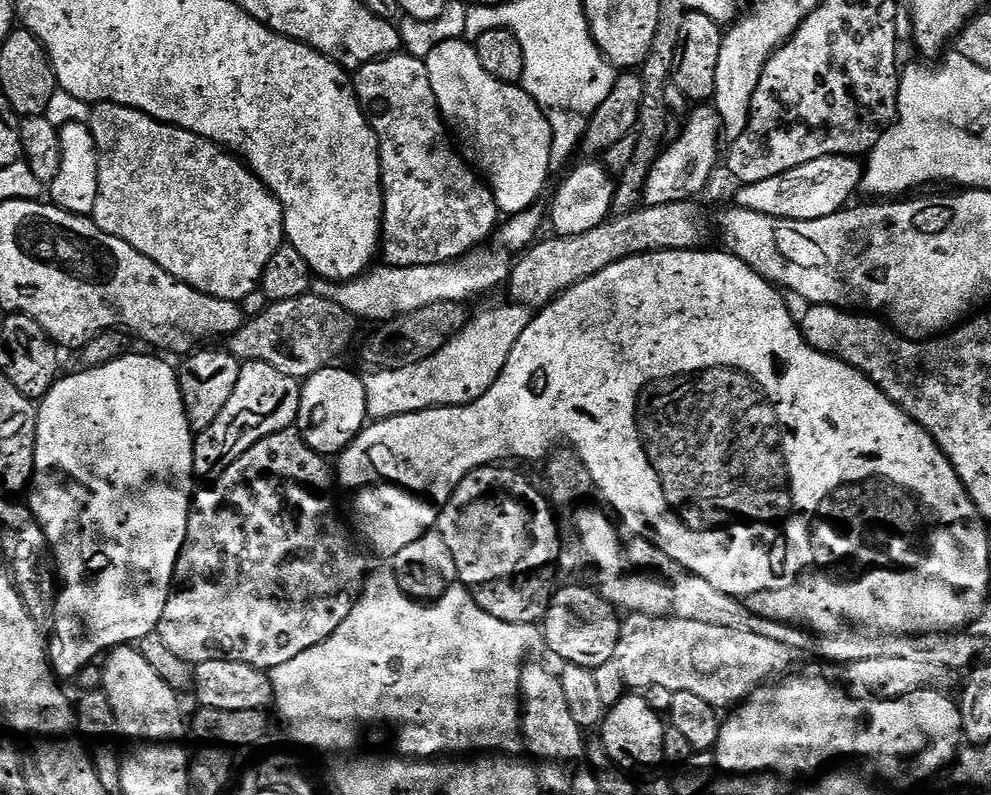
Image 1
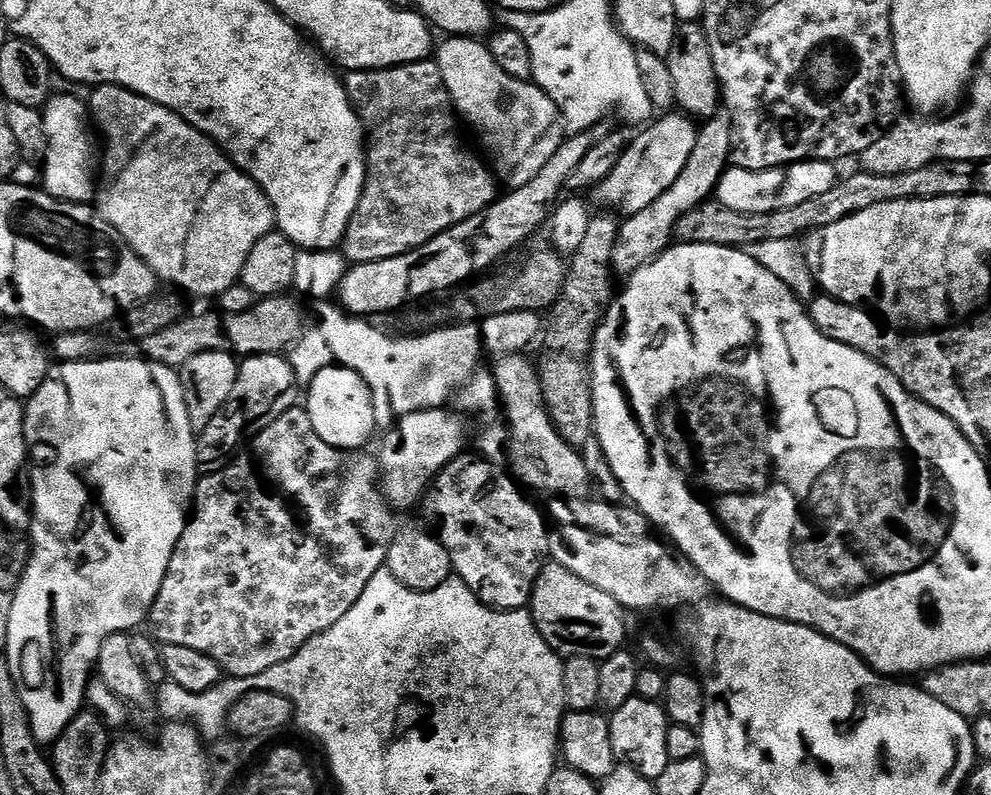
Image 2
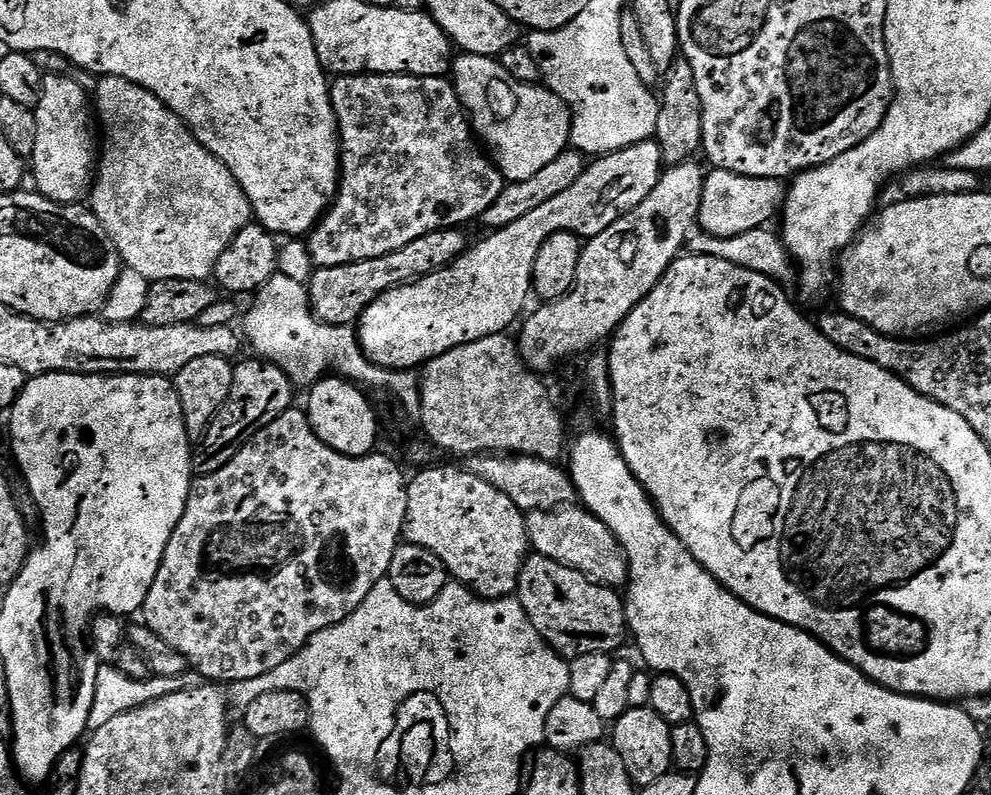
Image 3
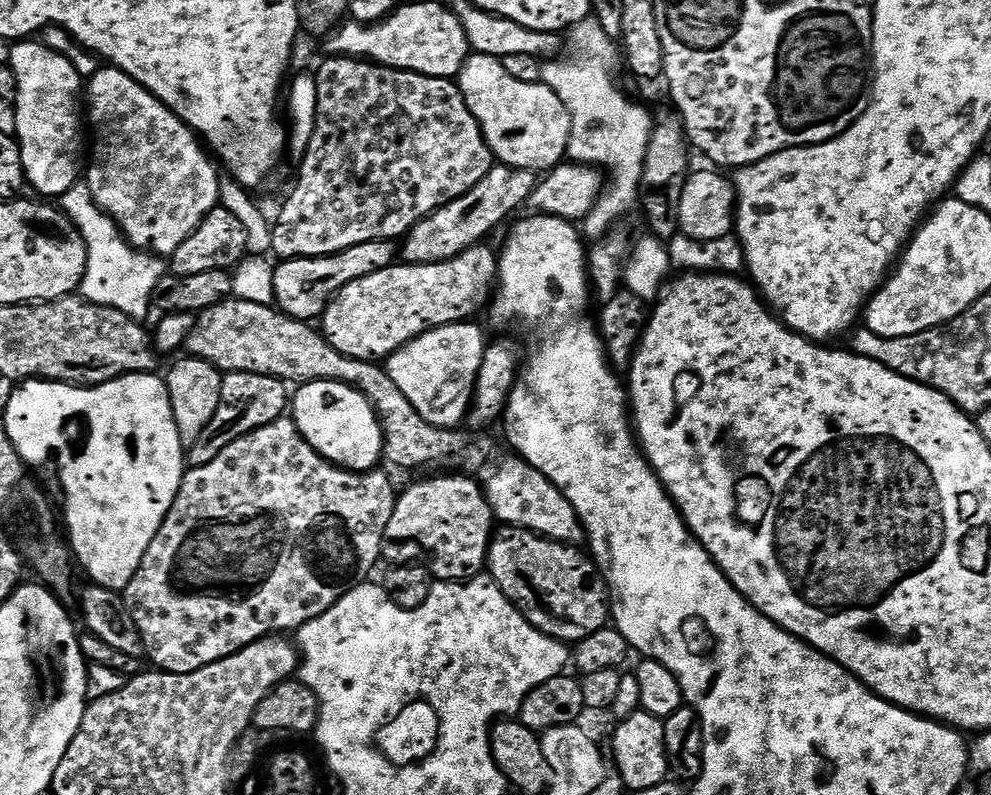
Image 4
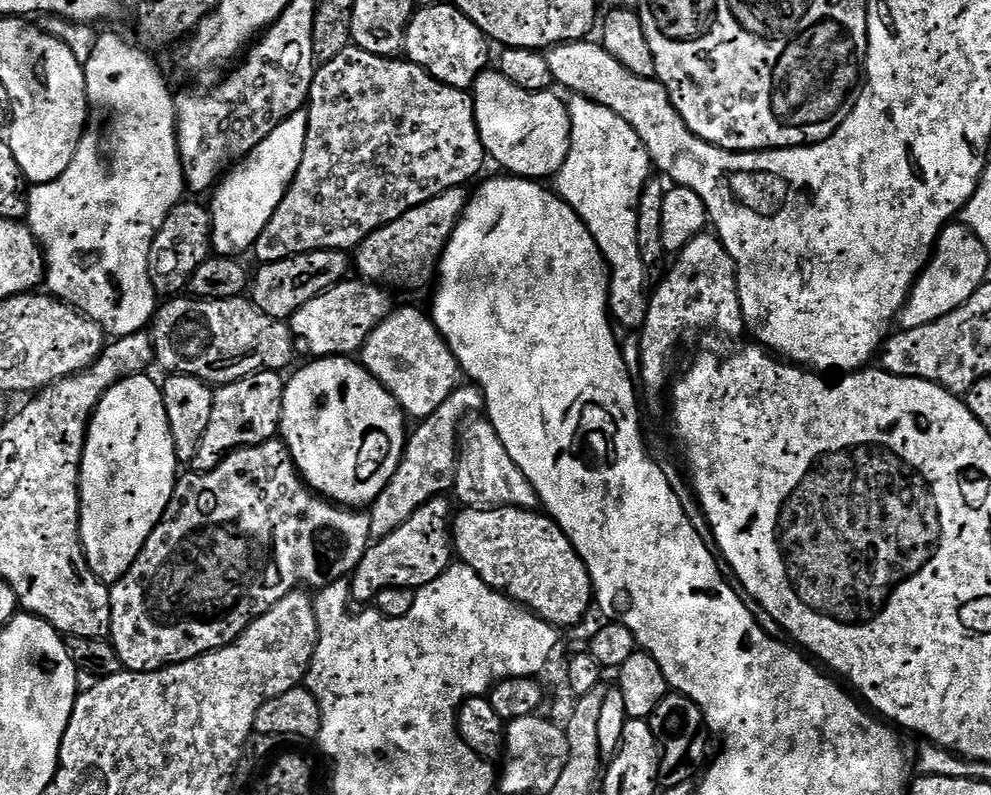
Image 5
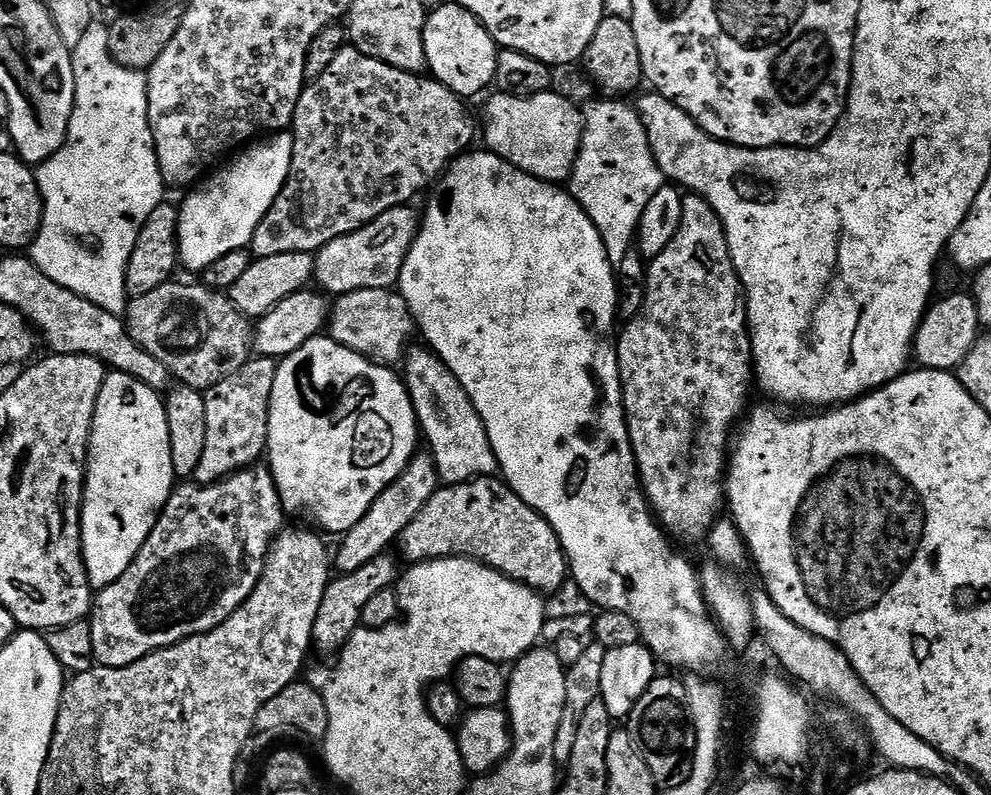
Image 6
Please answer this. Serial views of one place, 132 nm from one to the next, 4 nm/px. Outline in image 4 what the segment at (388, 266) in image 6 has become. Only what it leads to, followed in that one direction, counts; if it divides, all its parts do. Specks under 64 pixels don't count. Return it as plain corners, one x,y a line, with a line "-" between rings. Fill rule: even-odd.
497,163
462,198
442,206
422,222
418,222
408,231
402,240
402,260
405,264
437,264
446,262
466,250
477,247
511,212
516,212
527,205
530,194
538,183
537,173
525,168
509,168
-
404,244
404,248
403,248

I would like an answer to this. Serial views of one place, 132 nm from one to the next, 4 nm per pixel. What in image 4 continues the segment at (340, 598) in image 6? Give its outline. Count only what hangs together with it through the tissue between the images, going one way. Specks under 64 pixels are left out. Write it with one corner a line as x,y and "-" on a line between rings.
444,474
433,480
420,480
408,489
401,491
396,497
394,514
390,514
390,522
384,535
385,561
392,566
401,564
423,564
429,574
440,582
467,582
475,580
485,571
488,562
488,545
494,535
494,517
488,499
484,496
483,487
475,484
468,474

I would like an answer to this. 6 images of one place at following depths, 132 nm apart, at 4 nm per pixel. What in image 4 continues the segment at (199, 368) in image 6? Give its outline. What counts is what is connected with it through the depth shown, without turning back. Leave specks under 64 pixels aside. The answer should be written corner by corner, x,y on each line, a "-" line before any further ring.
229,298
196,316
196,325
194,330
190,330
184,348
189,357
210,362
225,374
257,372
275,380
296,380
297,385
312,380
333,380
358,389
370,402
380,423
384,435
383,459
389,460
396,468
428,468
431,464
445,464
448,467
445,469
460,474
477,474
489,467
492,444
484,437
487,435
464,434
456,428
439,428
426,422
426,418
410,406
410,398
394,386
394,378
390,378
387,367
371,360
355,360
334,350
334,346
326,342
323,331
316,329
315,332
312,328
315,327
311,323
293,320
275,307

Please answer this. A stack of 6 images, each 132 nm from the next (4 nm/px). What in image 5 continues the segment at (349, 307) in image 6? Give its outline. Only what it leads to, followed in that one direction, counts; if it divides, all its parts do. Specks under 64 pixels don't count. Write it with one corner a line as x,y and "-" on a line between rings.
393,307
391,314
366,338
358,360
396,399
401,409
409,417
415,418
434,414
434,410
450,398
462,376
460,364
444,340
444,335
436,329
431,315
416,308

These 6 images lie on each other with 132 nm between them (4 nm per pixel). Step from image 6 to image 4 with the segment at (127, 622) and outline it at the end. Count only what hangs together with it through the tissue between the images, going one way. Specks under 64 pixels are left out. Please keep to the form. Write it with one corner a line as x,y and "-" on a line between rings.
285,414
272,424
262,426
226,446
214,462
201,468
188,468
184,481
180,483
178,494
174,498
174,506
170,506
170,514
162,522
158,534
154,534
154,542
150,542
150,550
146,550
146,558
142,558
142,566
134,574
134,578
122,589
122,604
134,618
134,626
140,635
144,647
144,656
152,659
151,667
161,672
174,674
190,674
194,670
202,670
202,666
210,666
222,658
230,658
230,654
238,654
246,648
263,640
265,636
288,634
288,631
299,630
303,624
317,620
334,602
338,602
351,588
365,583
376,563
381,563
384,550
384,535
390,522
390,514
394,514
398,488
381,470
371,472
349,472
322,458
310,446
298,430
291,415

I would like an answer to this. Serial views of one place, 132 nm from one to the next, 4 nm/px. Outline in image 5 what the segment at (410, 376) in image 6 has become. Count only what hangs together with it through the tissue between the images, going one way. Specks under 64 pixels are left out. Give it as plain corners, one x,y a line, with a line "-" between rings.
472,418
463,425
460,434
460,447
456,453
456,482
454,496
461,500
464,508
531,508
541,507
534,486
522,474
522,470
506,454
498,430
487,418

